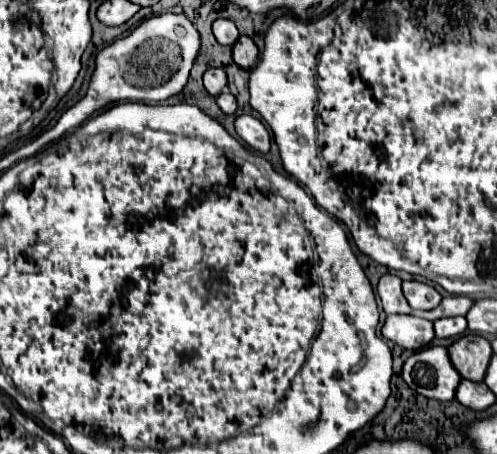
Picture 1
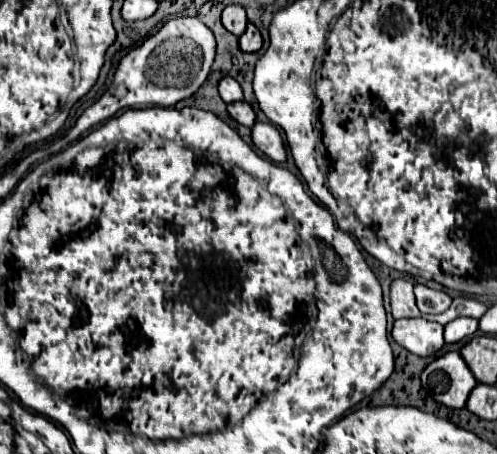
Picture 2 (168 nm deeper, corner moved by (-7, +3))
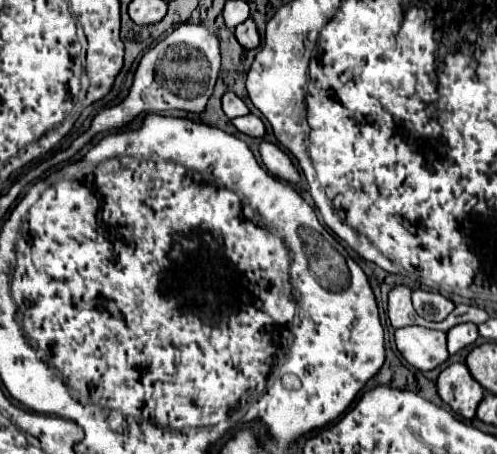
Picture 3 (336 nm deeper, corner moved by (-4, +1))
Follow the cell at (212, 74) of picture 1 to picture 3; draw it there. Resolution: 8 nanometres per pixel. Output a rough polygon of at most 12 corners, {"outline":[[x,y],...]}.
{"outline":[[232,91],[222,97],[224,113],[230,119],[248,115],[250,109]]}

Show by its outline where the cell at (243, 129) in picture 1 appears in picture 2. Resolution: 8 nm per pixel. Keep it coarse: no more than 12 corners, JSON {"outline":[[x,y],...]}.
{"outline":[[255,123],[253,145],[271,161],[285,161],[285,145],[275,125]]}

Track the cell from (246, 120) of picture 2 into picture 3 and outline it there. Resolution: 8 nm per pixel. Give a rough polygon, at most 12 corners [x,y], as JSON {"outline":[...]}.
{"outline":[[252,113],[232,119],[250,137],[264,137],[266,127]]}

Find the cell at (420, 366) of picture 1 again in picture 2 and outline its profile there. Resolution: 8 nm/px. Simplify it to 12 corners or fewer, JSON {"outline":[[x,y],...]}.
{"outline":[[457,351],[421,371],[423,389],[453,409],[477,379]]}

